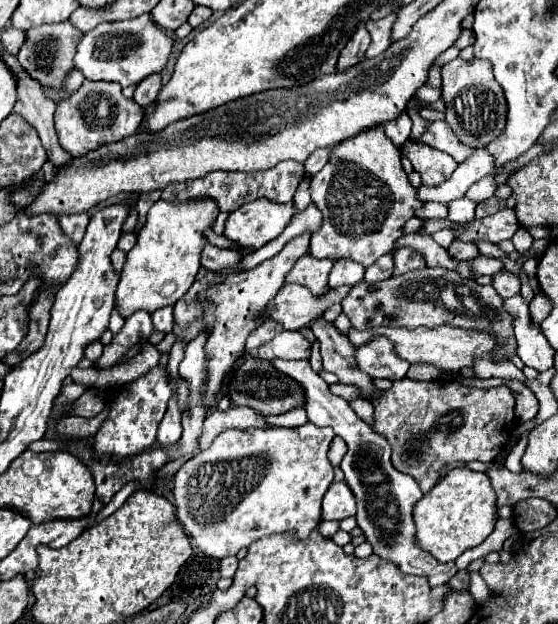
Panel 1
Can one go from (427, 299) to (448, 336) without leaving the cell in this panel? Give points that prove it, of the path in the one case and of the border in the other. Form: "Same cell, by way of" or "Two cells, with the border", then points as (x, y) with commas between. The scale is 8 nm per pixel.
Two cells, with the border (353, 326), (360, 330), (380, 326), (410, 328), (451, 326), (487, 332), (496, 339), (495, 348), (492, 350), (490, 358)

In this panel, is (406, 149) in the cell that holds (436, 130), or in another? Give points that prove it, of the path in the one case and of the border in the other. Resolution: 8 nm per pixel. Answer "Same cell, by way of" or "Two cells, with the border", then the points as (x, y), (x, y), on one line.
Two cells, with the border (420, 140), (425, 142), (425, 145), (433, 147), (433, 149), (448, 153), (458, 164)

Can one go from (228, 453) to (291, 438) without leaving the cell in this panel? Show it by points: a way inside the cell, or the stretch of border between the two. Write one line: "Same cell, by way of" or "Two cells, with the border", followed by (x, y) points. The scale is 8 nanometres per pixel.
Same cell, by way of (262, 439)

